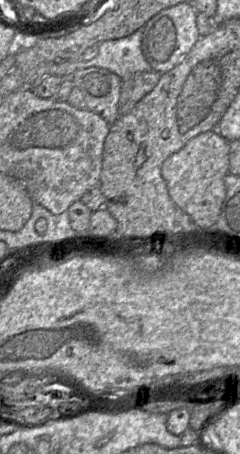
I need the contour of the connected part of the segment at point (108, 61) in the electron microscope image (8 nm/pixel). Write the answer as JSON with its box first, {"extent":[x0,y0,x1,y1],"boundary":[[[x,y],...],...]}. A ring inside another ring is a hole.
{"extent":[78,28,152,80],"boundary":[[[143,28],[133,34],[101,42],[95,58],[78,63],[78,69],[100,67],[117,74],[122,80],[138,72],[152,71],[142,53]]]}

